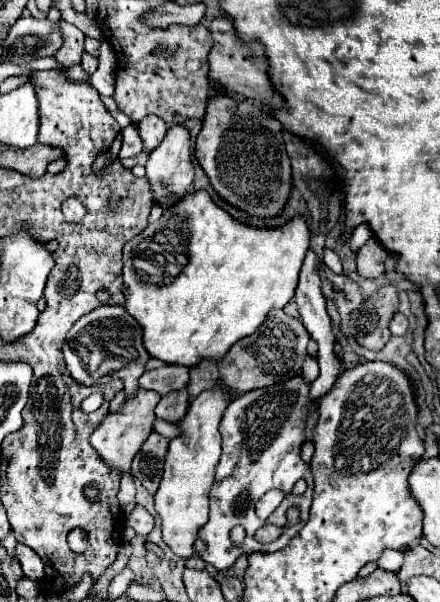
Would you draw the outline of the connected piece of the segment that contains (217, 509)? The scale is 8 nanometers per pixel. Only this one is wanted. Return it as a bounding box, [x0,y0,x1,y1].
[200,376,314,570]

